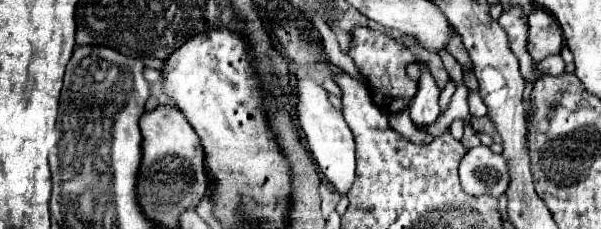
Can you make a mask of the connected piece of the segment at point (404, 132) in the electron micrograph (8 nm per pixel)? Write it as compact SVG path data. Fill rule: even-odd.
M408 108L396 115L389 114L388 121L391 128L395 129L395 131L415 144L427 145L434 139L433 136L416 129L415 125L410 120Z

